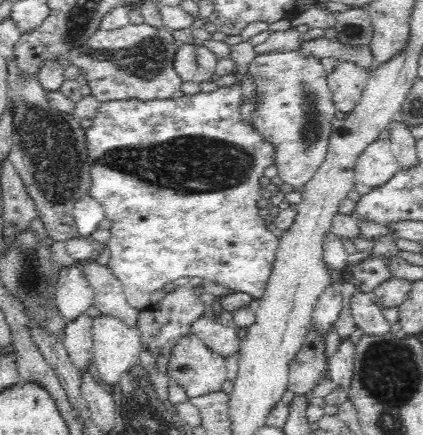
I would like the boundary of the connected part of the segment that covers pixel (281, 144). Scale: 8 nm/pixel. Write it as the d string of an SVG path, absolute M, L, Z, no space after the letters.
M300 50L257 54L247 71L260 101L251 113L249 123L265 142L273 144L273 164L283 183L300 189L326 158L333 122L337 121L328 75L318 57L304 55Z

